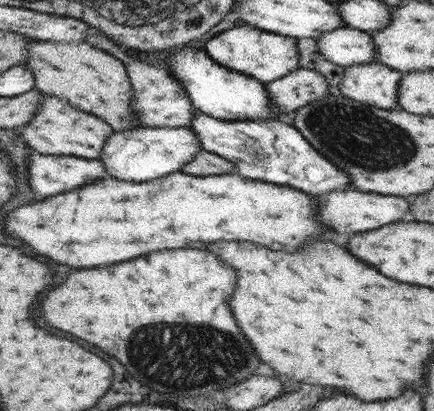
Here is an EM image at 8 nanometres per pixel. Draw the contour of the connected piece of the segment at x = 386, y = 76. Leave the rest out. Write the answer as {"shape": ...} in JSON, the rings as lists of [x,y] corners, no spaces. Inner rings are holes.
{"shape":[[[378,63],[346,66],[339,83],[341,95],[380,109],[399,109],[399,79],[402,72]]]}

